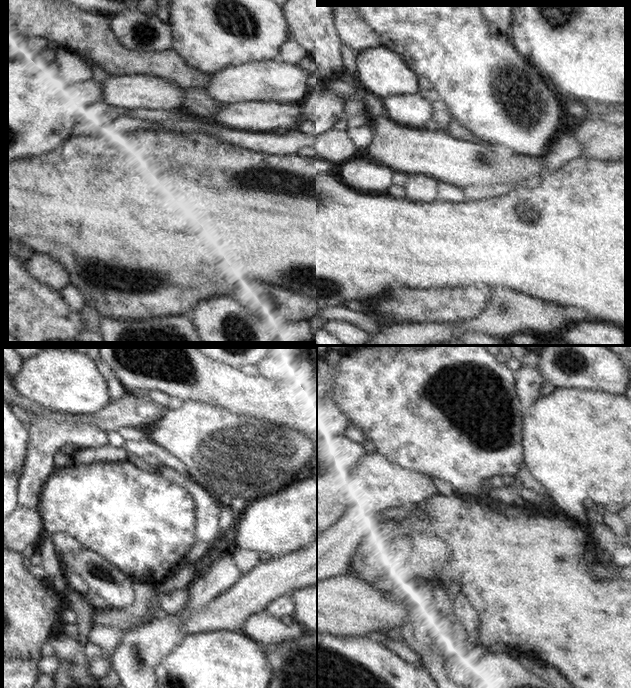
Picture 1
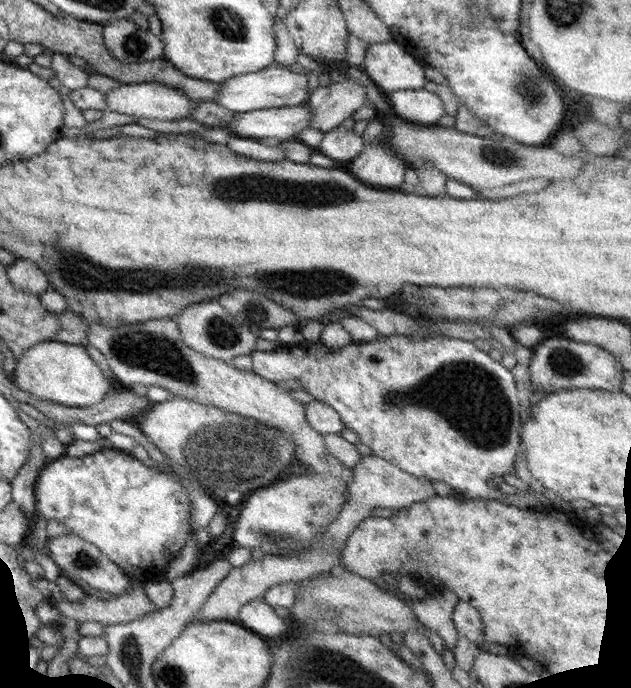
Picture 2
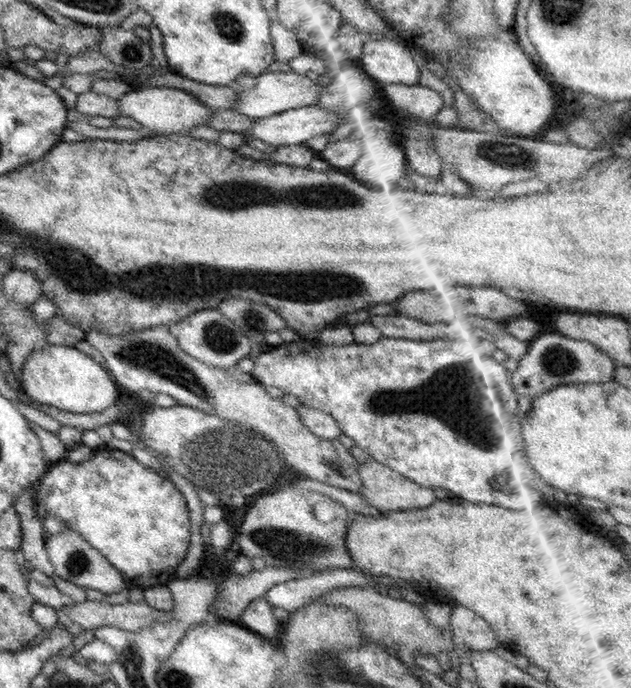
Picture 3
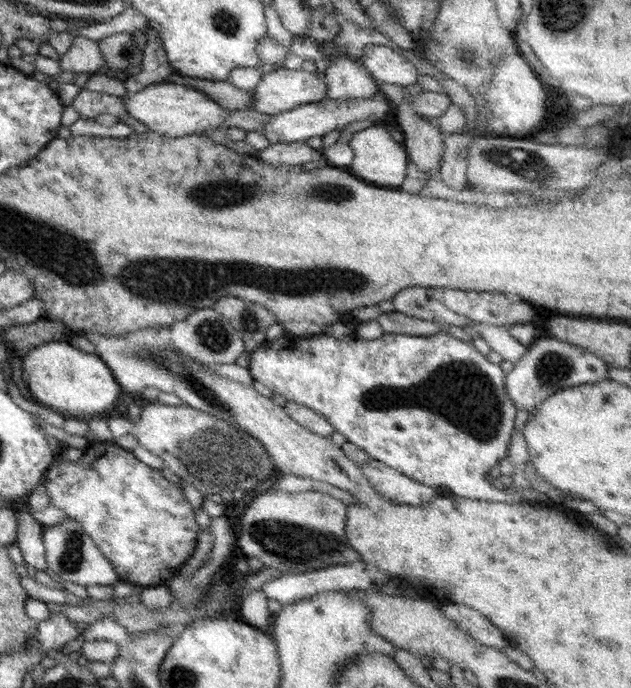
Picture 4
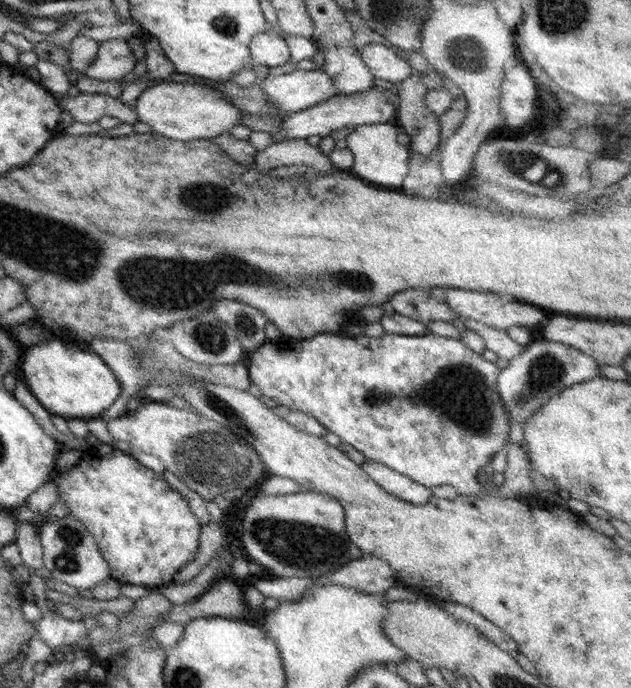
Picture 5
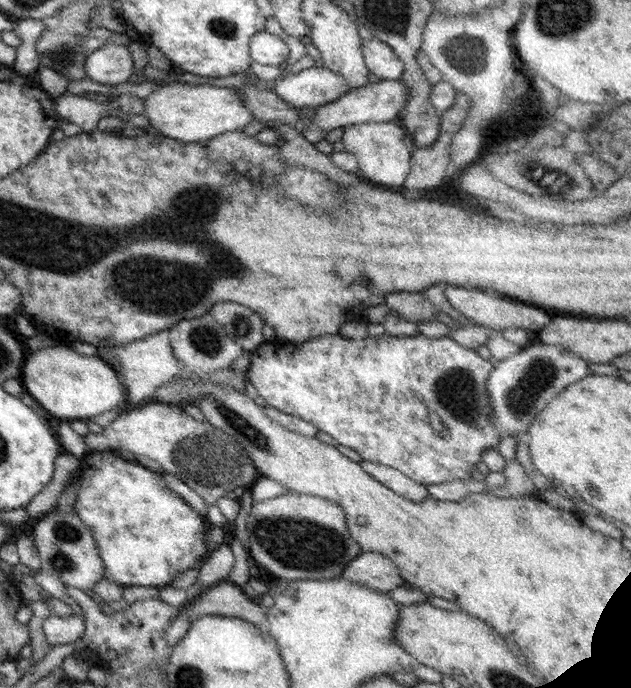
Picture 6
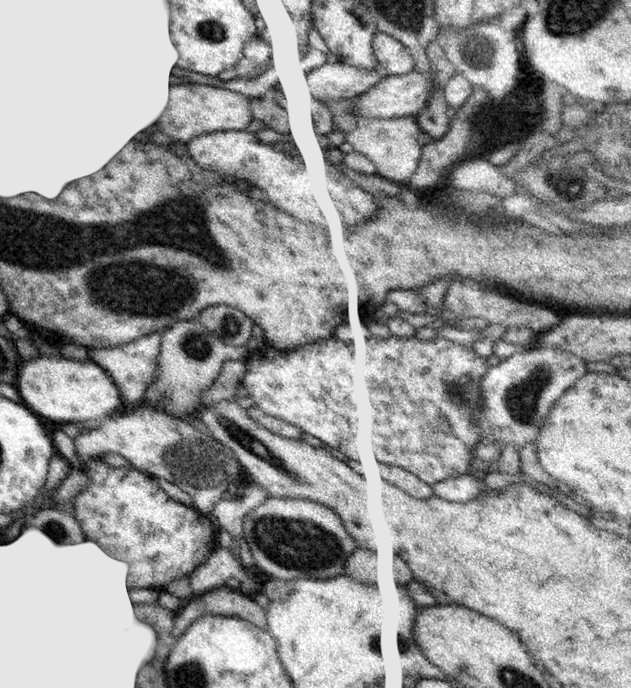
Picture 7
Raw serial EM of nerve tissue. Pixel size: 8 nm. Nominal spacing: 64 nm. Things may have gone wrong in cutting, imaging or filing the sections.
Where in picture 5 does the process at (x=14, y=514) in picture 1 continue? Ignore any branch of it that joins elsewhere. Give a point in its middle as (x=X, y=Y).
(x=1, y=531)

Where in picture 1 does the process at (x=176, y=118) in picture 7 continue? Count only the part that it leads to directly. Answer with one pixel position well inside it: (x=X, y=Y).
(x=125, y=92)

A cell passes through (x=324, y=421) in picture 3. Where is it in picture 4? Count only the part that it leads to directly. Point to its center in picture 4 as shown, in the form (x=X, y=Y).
(x=305, y=417)

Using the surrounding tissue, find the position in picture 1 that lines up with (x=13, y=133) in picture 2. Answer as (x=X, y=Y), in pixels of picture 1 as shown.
(x=24, y=132)

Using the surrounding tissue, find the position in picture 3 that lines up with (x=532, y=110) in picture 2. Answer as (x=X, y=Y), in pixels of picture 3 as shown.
(x=530, y=106)

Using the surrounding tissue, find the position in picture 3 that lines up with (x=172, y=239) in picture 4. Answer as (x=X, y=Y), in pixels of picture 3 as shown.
(x=174, y=243)

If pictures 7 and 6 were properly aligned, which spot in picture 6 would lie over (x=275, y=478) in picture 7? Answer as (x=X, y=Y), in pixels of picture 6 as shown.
(x=281, y=477)

